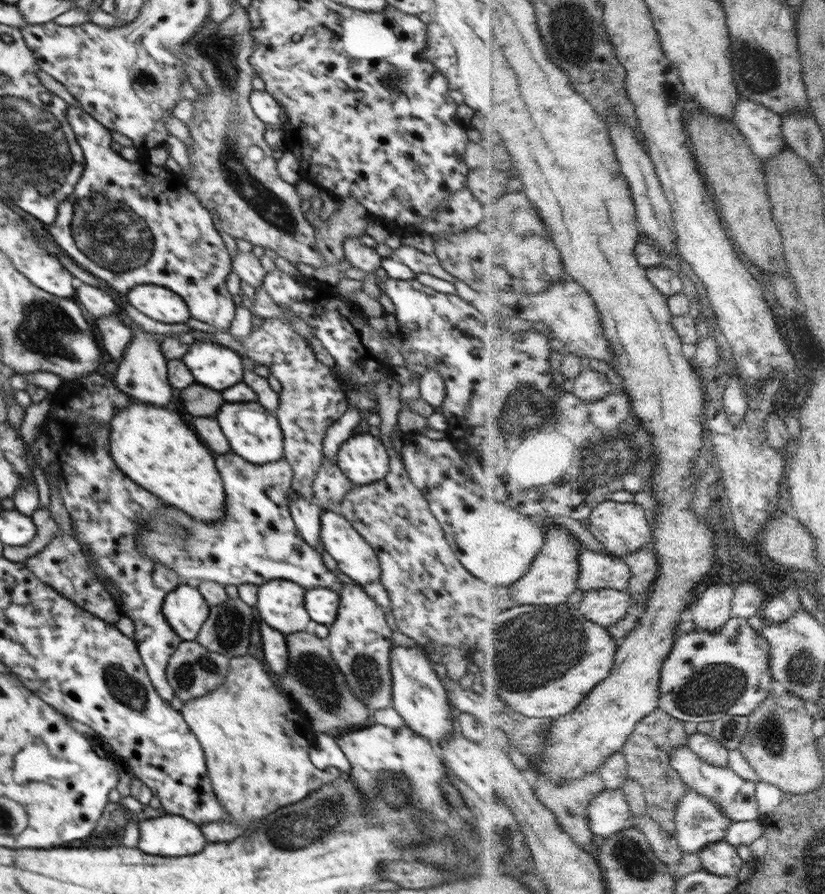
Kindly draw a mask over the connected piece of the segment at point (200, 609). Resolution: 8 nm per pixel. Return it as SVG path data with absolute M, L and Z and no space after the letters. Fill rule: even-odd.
M179 584L165 596L163 615L183 641L196 641L210 606L197 587Z

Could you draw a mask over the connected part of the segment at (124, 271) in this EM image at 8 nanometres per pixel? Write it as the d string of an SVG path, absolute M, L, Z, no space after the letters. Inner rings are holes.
M80 106L69 107L67 110L67 119L73 128L76 140L79 142L84 155L84 171L80 180L76 183L74 192L59 204L57 211L56 221L52 222L52 225L47 226L49 239L53 240L58 248L60 248L66 255L68 255L72 261L78 266L84 268L88 273L103 283L107 283L111 288L114 288L116 292L126 295L127 292L138 286L139 284L158 285L164 288L172 290L172 292L178 293L184 299L184 302L188 305L192 318L197 318L200 322L206 322L210 326L215 326L220 330L218 332L229 332L232 319L235 315L235 304L232 301L232 295L226 289L226 281L228 275L232 272L231 257L228 253L228 249L214 227L214 222L208 209L204 208L204 204L200 203L194 194L192 194L185 183L184 177L181 174L176 174L168 171L165 167L153 165L150 162L132 162L124 159L120 153L114 151L110 147L111 143L111 131L105 126L102 126L95 118L92 118L88 113L85 113Z

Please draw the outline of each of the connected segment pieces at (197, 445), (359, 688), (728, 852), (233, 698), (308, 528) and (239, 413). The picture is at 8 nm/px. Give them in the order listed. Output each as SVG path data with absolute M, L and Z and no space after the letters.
M132 404L111 419L110 454L118 468L166 504L190 514L194 520L221 522L225 490L214 458L182 418L164 408Z
M344 583L338 592L337 617L328 626L329 635L326 638L332 658L336 661L338 668L347 679L348 689L356 698L360 699L370 712L386 709L392 706L392 675L391 675L391 650L394 645L392 638L396 632L385 616L385 610L370 598L361 585Z
M728 839L708 845L701 852L704 866L710 872L720 876L734 876L744 868L744 858L738 854L737 846L734 846Z
M253 655L230 657L229 671L224 683L200 698L188 700L179 712L204 750L212 788L220 804L224 804L224 810L228 810L232 824L258 824L258 820L262 820L264 816L304 801L323 784L338 777L338 774L330 769L323 771L313 765L308 756L310 740L313 742L314 739L310 721L292 700L286 698L286 694L276 688L272 676Z
M294 497L289 504L291 517L295 522L299 535L310 545L322 553L325 548L321 542L321 513L319 505L313 505L304 497Z
M257 400L224 404L216 420L230 444L231 451L252 464L266 464L283 458L283 430L278 419Z

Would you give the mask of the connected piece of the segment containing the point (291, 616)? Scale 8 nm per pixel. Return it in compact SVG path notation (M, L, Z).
M280 580L257 587L255 607L268 626L285 635L306 630L311 618L304 604L305 588L296 582Z

